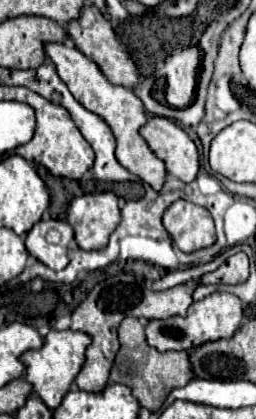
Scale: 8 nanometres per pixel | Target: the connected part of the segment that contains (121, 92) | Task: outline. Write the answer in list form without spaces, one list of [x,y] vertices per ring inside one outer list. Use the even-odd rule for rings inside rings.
[[[46,44],[46,54],[48,54],[48,58],[54,60],[58,76],[64,80],[64,84],[68,86],[72,96],[84,108],[88,108],[90,112],[96,112],[100,118],[104,118],[108,122],[108,126],[112,128],[112,132],[116,136],[116,142],[118,142],[116,144],[116,160],[126,170],[130,170],[132,174],[142,178],[146,184],[150,184],[156,192],[160,192],[162,186],[164,186],[164,178],[166,178],[166,166],[148,148],[146,140],[138,132],[148,120],[142,100],[132,90],[128,90],[124,86],[114,86],[112,82],[108,82],[108,78],[102,74],[98,64],[94,60],[90,60],[88,56],[84,56],[76,46],[70,46],[70,44]]]

